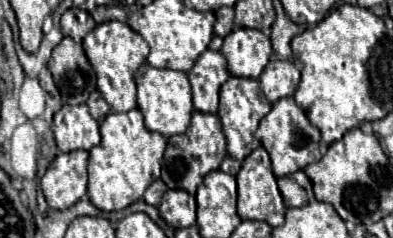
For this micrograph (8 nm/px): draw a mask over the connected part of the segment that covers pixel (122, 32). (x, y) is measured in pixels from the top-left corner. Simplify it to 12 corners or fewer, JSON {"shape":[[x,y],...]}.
{"shape":[[128,23],[96,25],[82,43],[114,111],[136,107],[148,57]]}

